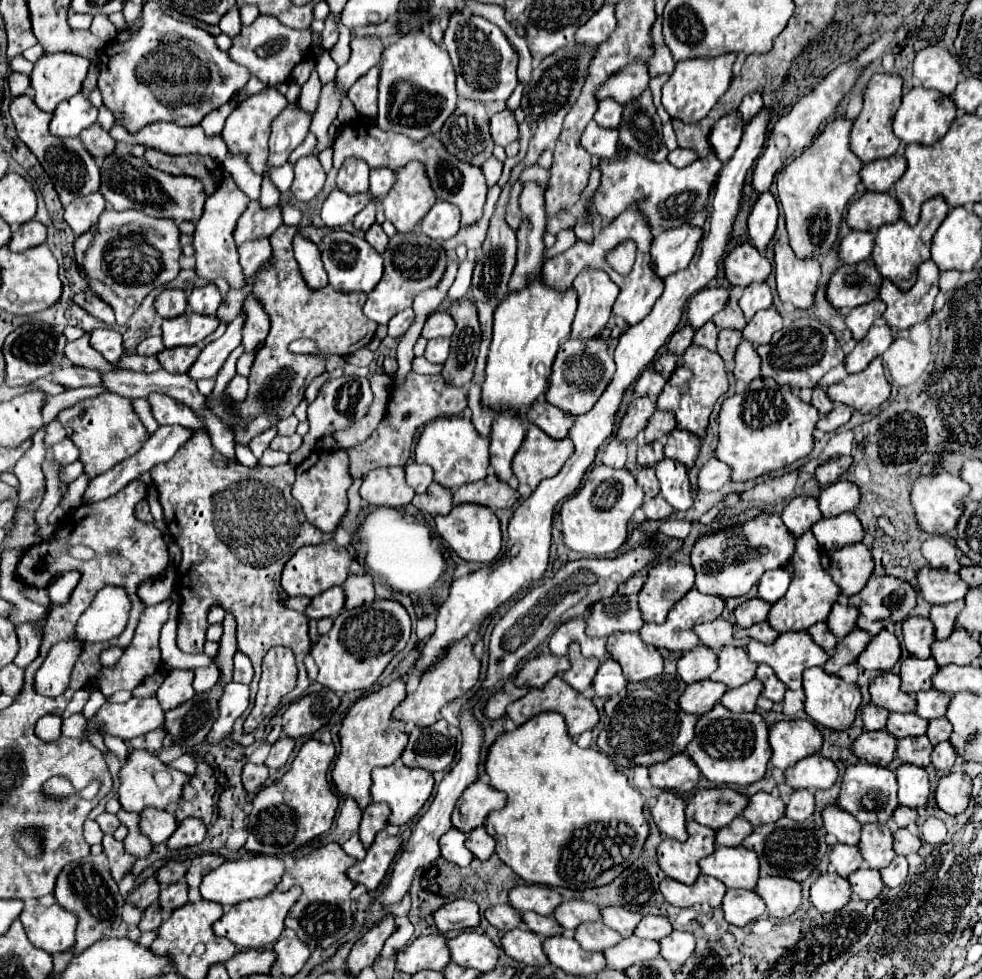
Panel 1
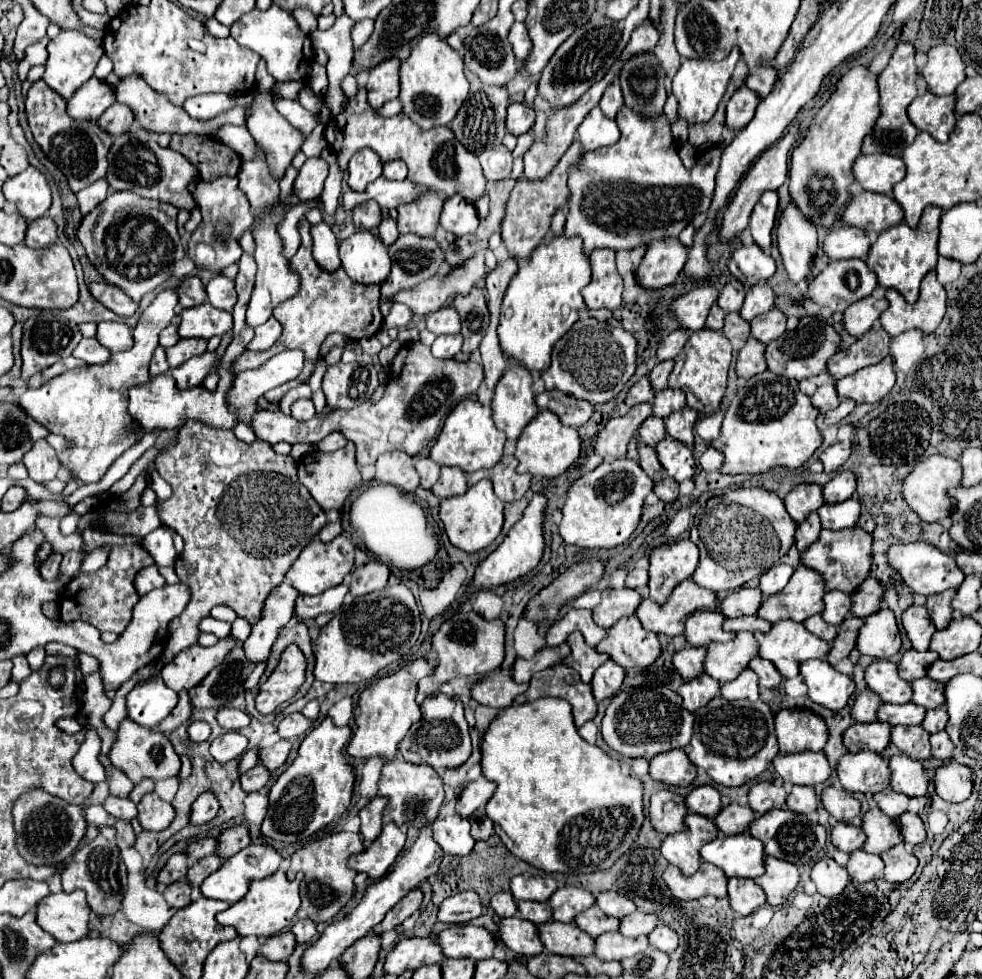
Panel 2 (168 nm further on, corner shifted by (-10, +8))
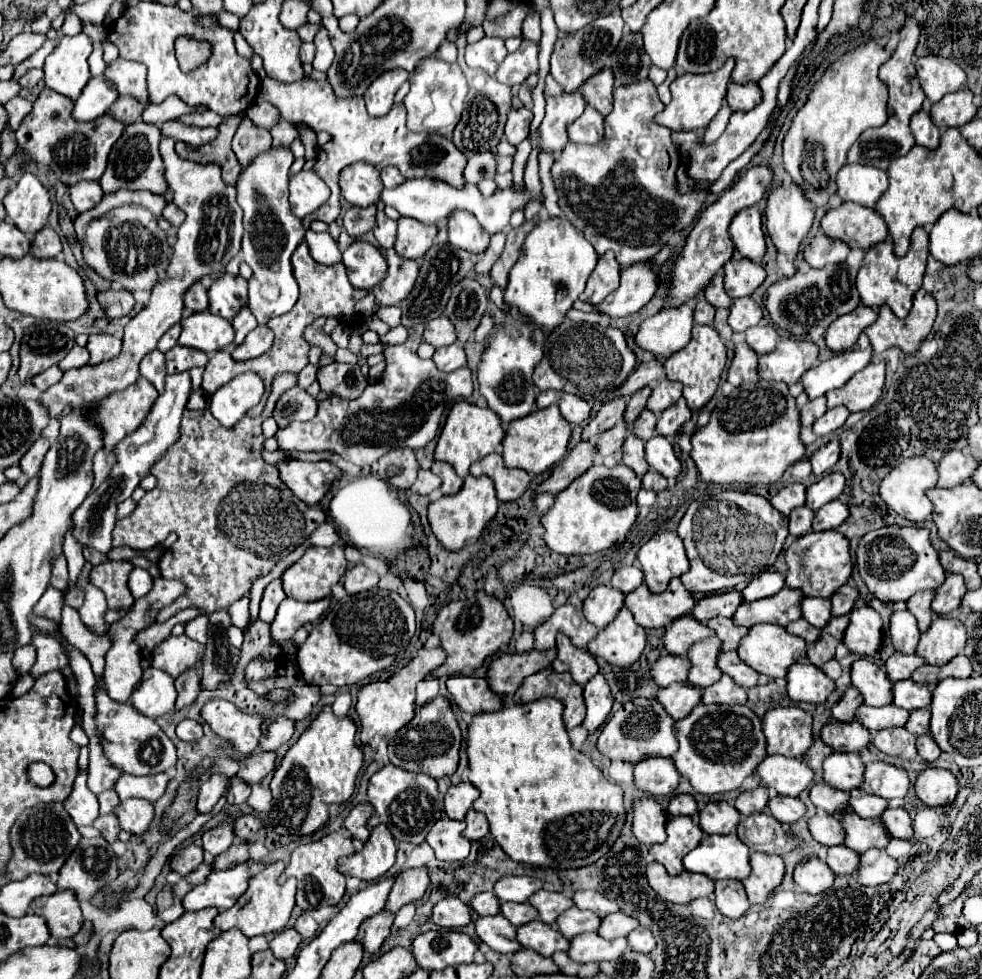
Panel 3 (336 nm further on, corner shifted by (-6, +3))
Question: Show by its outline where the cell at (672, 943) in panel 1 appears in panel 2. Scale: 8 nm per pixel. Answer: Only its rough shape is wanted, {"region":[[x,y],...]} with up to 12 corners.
{"region":[[657,923],[649,943],[663,953],[675,951],[677,933],[671,927]]}

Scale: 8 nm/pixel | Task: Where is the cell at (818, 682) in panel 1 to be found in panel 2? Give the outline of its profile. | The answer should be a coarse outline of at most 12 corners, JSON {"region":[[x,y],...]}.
{"region":[[827,661],[801,663],[811,701],[839,711],[855,693]]}

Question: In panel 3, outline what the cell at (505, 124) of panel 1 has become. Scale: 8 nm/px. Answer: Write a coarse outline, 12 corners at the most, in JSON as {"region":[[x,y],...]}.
{"region":[[509,112],[505,138],[517,146],[529,136],[533,112]]}

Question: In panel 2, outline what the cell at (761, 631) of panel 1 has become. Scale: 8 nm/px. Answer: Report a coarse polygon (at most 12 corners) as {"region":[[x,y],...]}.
{"region":[[755,615],[743,619],[725,619],[725,631],[761,631],[771,629]]}

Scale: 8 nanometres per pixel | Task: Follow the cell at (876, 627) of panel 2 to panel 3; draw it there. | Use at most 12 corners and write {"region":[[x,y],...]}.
{"region":[[871,606],[853,608],[843,644],[875,656],[883,620]]}

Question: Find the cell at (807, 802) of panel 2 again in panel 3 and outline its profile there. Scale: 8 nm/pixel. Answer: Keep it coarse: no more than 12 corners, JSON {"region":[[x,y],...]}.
{"region":[[773,796],[769,812],[785,824],[797,822],[807,808],[799,798]]}

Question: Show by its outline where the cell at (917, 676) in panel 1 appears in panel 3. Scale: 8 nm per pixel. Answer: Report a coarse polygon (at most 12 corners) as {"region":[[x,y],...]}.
{"region":[[895,652],[885,662],[891,682],[911,678],[925,660]]}

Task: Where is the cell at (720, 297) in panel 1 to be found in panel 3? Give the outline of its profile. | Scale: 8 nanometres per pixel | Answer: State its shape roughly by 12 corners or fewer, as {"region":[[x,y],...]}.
{"region":[[689,304],[659,310],[641,324],[643,350],[669,358],[691,340]]}

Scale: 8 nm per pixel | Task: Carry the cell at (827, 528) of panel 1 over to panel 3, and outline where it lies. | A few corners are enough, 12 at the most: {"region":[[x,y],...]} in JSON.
{"region":[[843,500],[817,510],[813,532],[835,530],[849,518]]}

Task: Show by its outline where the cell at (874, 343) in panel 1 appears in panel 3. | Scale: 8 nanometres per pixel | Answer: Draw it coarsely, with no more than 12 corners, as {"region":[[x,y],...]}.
{"region":[[871,348],[819,362],[801,384],[813,400],[841,388],[871,364]]}

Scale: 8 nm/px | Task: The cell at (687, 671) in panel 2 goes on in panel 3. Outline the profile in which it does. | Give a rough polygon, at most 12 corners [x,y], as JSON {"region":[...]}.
{"region":[[661,656],[653,664],[653,678],[661,688],[685,682],[691,662]]}

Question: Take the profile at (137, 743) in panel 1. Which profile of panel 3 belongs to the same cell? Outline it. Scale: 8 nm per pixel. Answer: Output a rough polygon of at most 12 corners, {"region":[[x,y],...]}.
{"region":[[199,670],[183,672],[175,680],[175,710],[195,702]]}

